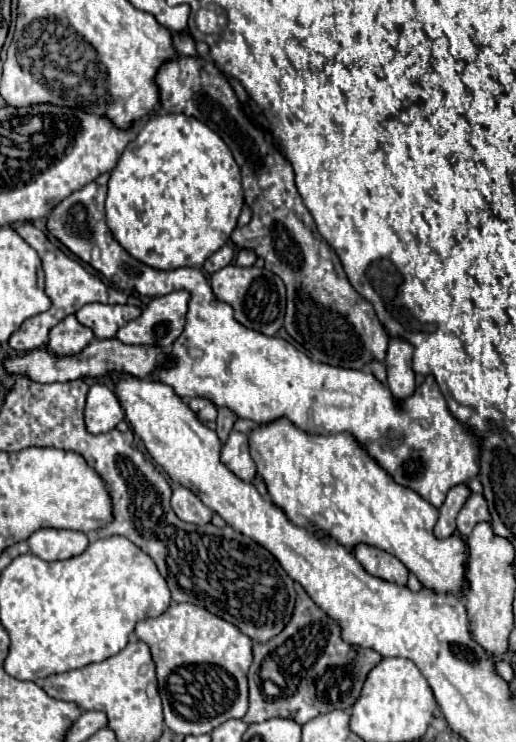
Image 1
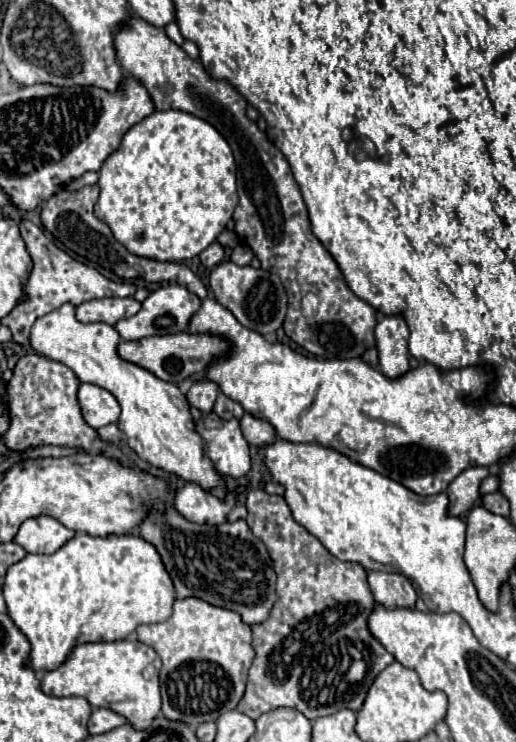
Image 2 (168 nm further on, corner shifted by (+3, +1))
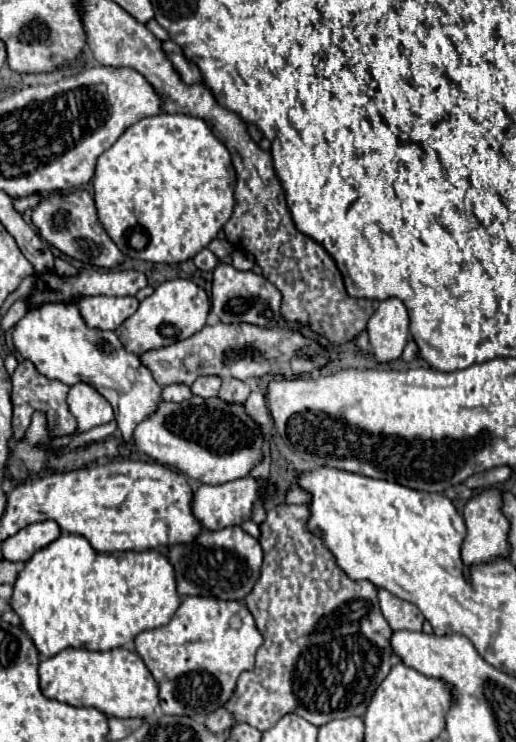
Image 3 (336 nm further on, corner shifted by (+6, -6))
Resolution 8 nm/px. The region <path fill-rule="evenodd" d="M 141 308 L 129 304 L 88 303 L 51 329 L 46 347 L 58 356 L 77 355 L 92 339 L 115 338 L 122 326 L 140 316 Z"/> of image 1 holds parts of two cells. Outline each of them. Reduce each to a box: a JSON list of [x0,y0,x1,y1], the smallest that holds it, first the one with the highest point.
[[76,303,142,339],[46,315,94,356]]

